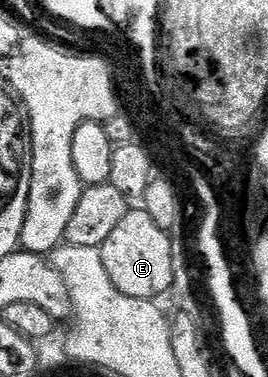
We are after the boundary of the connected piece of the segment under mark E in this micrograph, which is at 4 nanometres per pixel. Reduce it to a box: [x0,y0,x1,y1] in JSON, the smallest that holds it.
[101,210,173,300]

